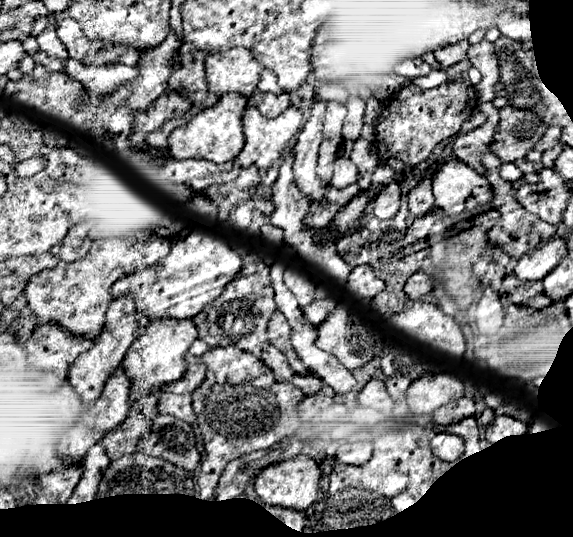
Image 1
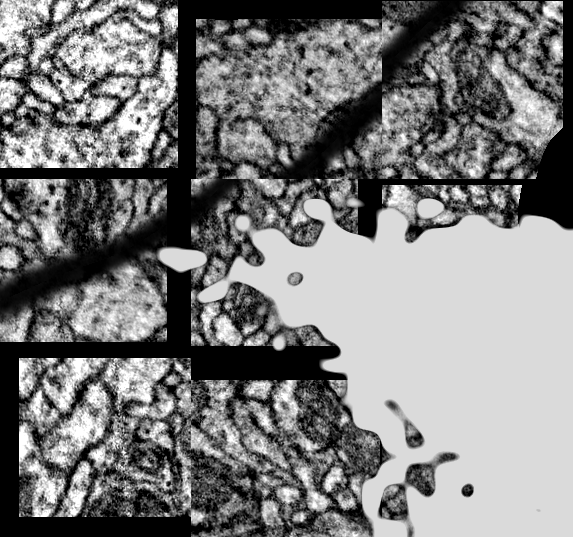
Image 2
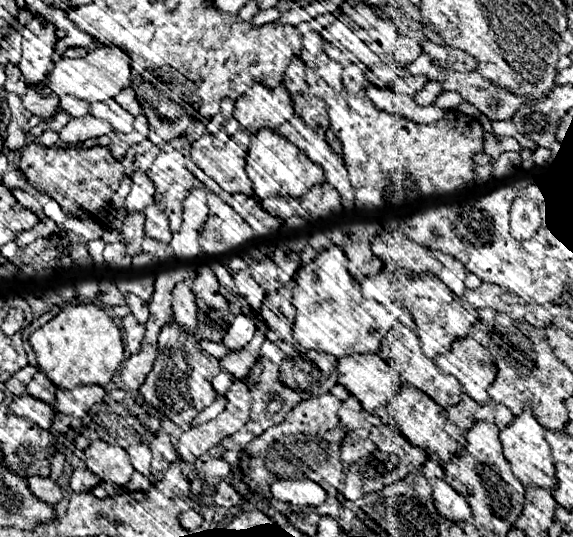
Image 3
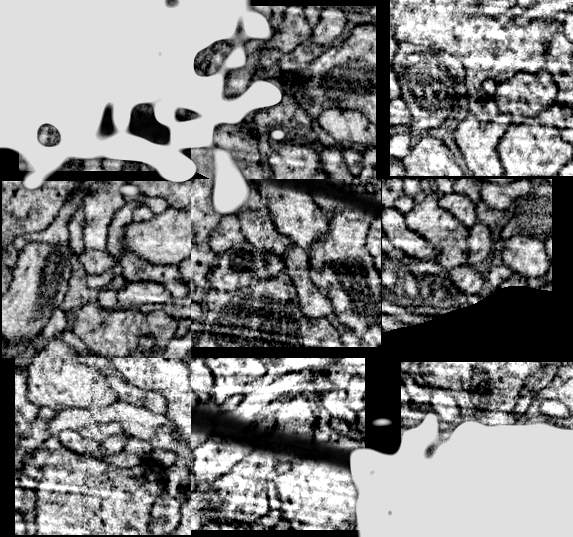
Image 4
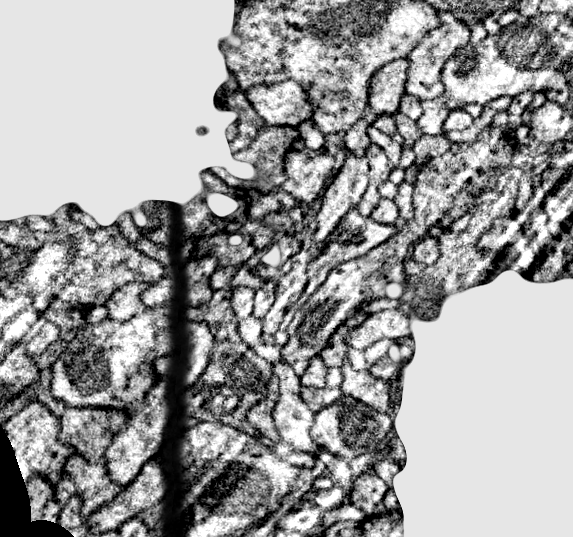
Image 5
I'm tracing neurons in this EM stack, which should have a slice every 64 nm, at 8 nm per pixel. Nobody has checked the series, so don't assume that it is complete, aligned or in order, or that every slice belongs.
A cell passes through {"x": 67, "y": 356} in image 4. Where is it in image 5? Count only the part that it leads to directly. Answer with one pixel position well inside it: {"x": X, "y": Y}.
{"x": 572, "y": 180}

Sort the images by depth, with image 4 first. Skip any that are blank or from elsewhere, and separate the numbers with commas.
4, 3, 2, 1, 5

